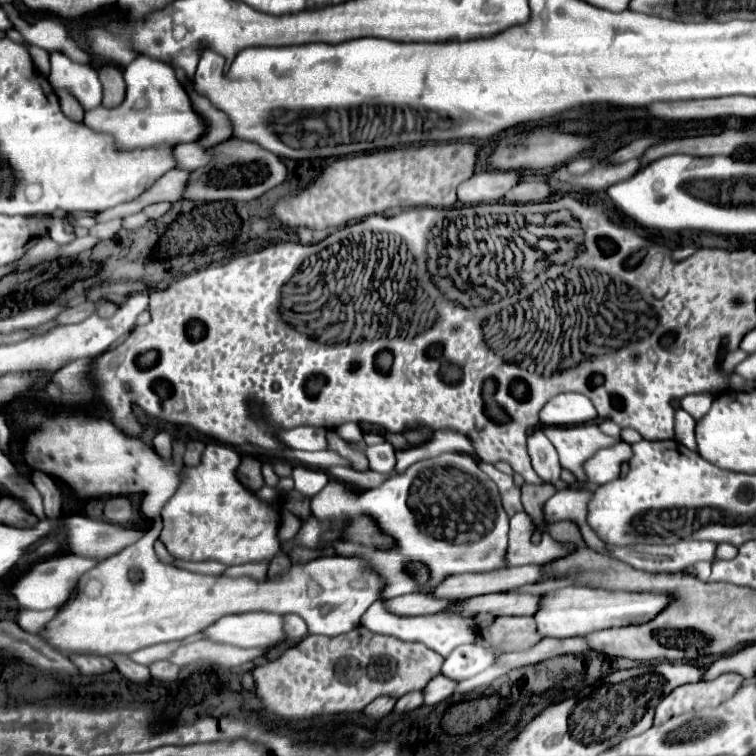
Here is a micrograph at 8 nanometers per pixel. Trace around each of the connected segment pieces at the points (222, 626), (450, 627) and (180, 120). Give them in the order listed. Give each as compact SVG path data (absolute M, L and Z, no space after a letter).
M250 611L224 615L200 631L204 639L236 647L268 647L282 639L282 617L276 613Z
M376 601L376 605L372 605L364 615L362 615L362 625L368 627L374 633L380 635L390 635L402 641L420 641L424 645L428 645L430 649L438 651L442 657L448 657L450 651L458 645L464 643L472 643L474 641L474 619L466 619L466 617L450 617L446 613L438 613L438 615L422 615L422 617L398 617L392 615L388 611L382 609L380 601Z
M138 55L126 69L126 97L118 107L96 107L86 111L84 125L96 133L108 133L114 137L118 149L148 149L154 145L176 145L196 141L208 127L190 105L190 97L182 83L176 79L172 65L154 61L146 55Z

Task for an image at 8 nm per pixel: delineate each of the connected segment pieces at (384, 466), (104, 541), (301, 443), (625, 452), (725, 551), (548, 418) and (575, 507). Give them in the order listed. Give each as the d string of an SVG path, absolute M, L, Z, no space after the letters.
M380 443L380 445L372 445L366 447L366 457L370 461L370 469L378 471L378 473L390 473L396 465L396 457L394 457L394 447L390 443Z
M75 514L68 519L70 549L76 555L92 559L114 555L126 545L134 543L136 537L142 537L144 533L146 531L140 531L140 527L120 527L81 514Z
M296 427L296 429L288 429L288 431L280 431L278 437L292 449L302 449L302 451L328 449L328 439L326 439L324 427Z
M620 441L614 447L598 449L582 467L590 483L604 485L620 477L620 465L630 457L632 457L632 445Z
M721 543L716 549L716 558L729 560L734 558L738 553L738 548L730 543Z
M560 393L540 411L542 425L580 425L590 421L590 399L582 393Z
M562 489L556 491L546 503L544 503L544 515L546 521L562 521L576 517L582 517L586 513L586 497L590 497L590 491L578 491L578 489Z

